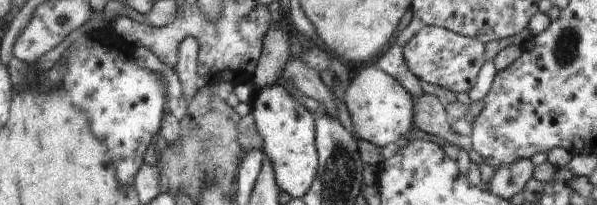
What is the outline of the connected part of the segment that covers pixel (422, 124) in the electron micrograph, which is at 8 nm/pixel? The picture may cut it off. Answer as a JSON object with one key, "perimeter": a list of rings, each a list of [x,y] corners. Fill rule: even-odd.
{"perimeter":[[[423,93],[415,101],[415,125],[417,129],[431,135],[437,135],[447,141],[457,140],[452,130],[450,117],[434,94]]]}

